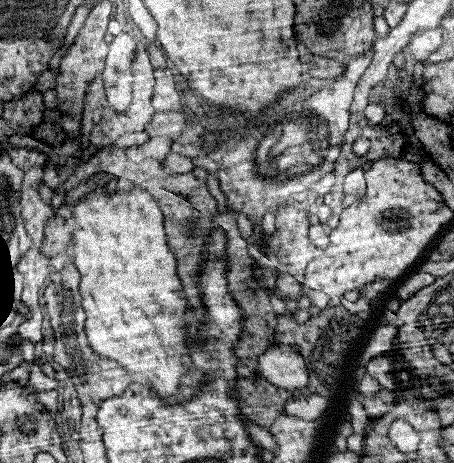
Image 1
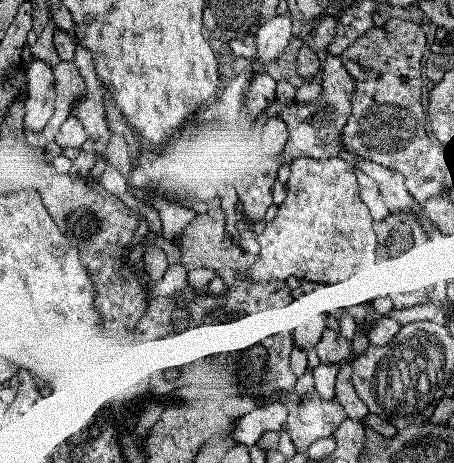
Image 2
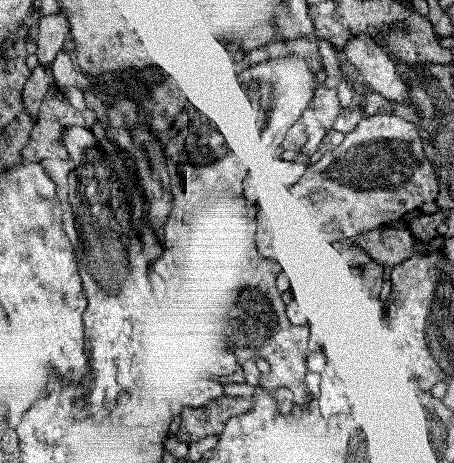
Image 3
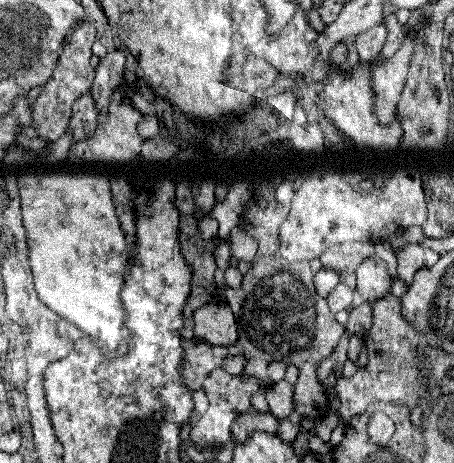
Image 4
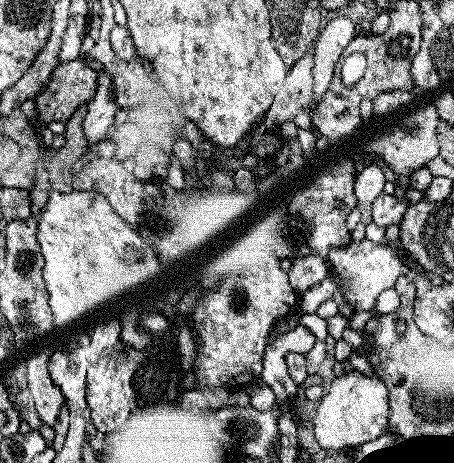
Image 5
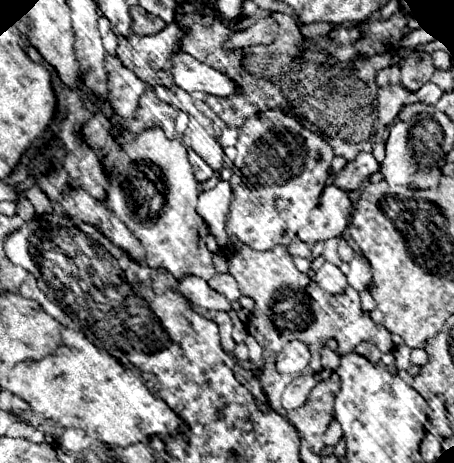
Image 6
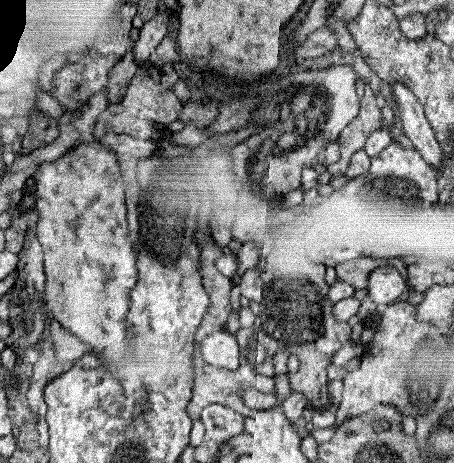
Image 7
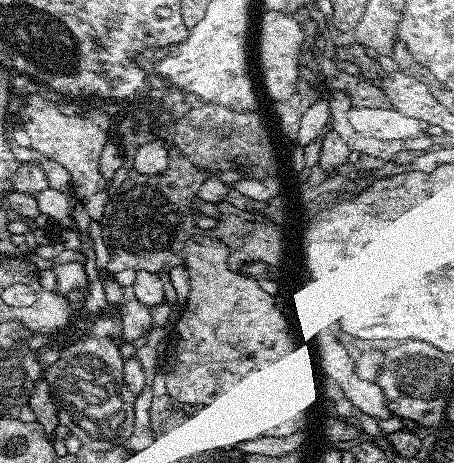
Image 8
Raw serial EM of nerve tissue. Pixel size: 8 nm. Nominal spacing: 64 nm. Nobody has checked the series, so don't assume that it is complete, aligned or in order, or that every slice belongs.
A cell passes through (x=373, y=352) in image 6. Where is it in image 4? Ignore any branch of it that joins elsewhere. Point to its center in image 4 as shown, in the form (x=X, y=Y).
(x=289, y=429)

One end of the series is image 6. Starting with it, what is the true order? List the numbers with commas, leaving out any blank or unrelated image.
6, 3, 7, 4, 1, 8, 2, 5

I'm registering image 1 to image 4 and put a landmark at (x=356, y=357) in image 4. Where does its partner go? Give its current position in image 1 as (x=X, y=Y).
(x=379, y=372)

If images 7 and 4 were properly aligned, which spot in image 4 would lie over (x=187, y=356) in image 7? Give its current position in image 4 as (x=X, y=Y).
(x=183, y=332)

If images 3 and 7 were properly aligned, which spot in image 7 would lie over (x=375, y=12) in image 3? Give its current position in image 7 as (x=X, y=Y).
(x=417, y=52)

